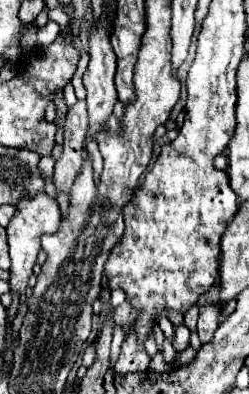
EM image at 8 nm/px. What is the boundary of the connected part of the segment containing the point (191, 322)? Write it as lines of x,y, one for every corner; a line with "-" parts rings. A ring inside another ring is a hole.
193,304
186,313
184,313
184,320
186,327
191,331
197,330
197,321
199,315
198,304

